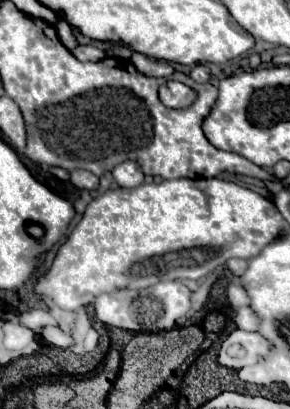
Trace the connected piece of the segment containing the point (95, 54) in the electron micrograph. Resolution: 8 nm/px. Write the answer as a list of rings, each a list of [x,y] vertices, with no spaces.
[[[77,46],[73,50],[73,56],[77,56],[79,60],[93,60],[93,62],[97,62],[97,60],[105,58],[105,52],[95,48],[95,46]]]

